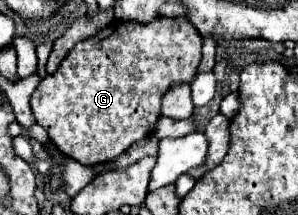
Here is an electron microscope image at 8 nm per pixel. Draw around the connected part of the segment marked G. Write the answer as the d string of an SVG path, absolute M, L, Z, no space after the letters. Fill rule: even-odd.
M160 16L160 18L156 18L156 20L152 20L152 22L148 22L148 24L140 24L140 22L134 22L134 20L116 20L116 22L112 22L110 26L106 26L104 30L100 30L98 34L94 34L94 36L86 38L86 40L80 40L80 42L70 50L70 54L60 62L58 70L56 70L54 74L44 76L44 80L42 80L40 86L34 90L32 100L30 100L30 104L32 104L32 114L34 114L36 122L48 132L50 142L52 142L62 154L66 154L68 158L72 158L72 160L76 160L76 162L87 166L96 166L96 164L110 162L110 160L118 158L122 152L126 152L130 144L134 144L136 140L146 138L146 136L152 134L154 122L156 122L158 116L160 116L160 100L162 100L164 92L166 92L172 84L192 82L192 80L194 80L196 68L198 68L200 58L202 58L200 48L202 48L202 36L198 34L198 30L196 30L196 28L188 22L188 18L184 18L184 16L180 16L180 18L164 18L164 16Z

